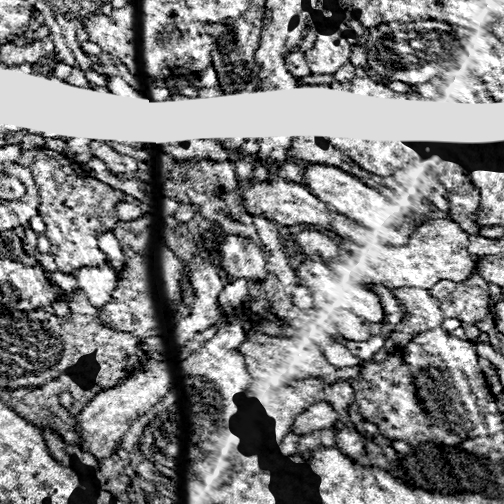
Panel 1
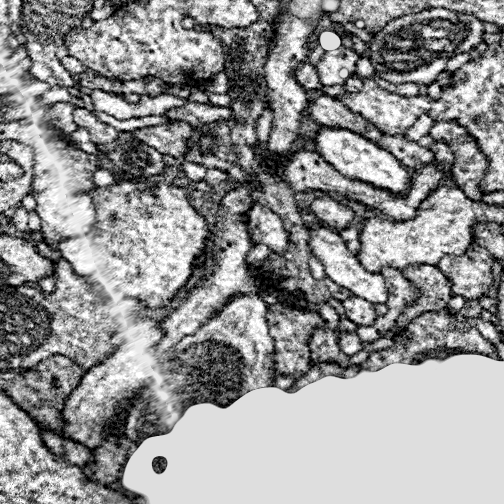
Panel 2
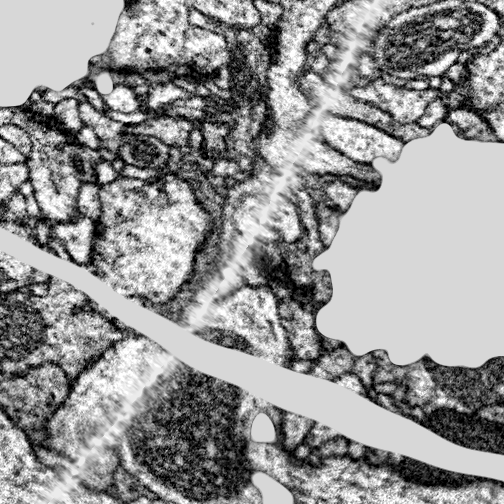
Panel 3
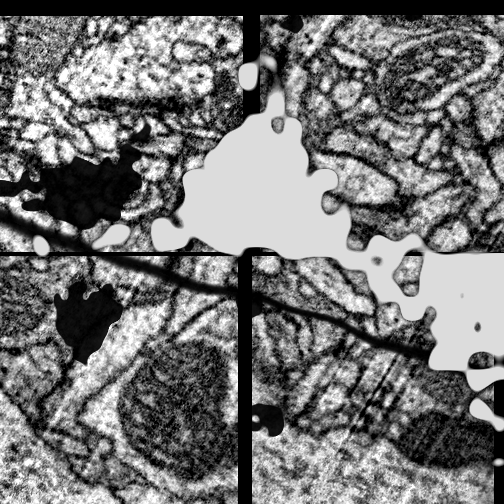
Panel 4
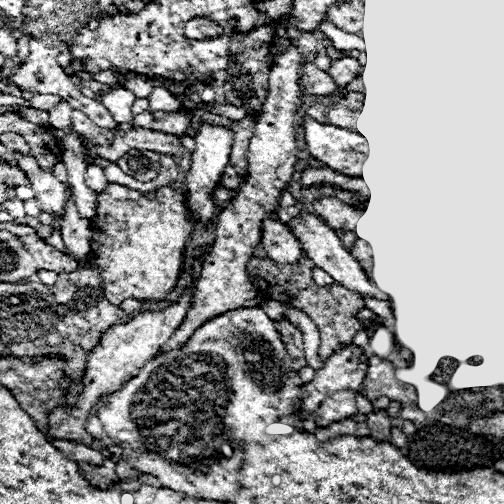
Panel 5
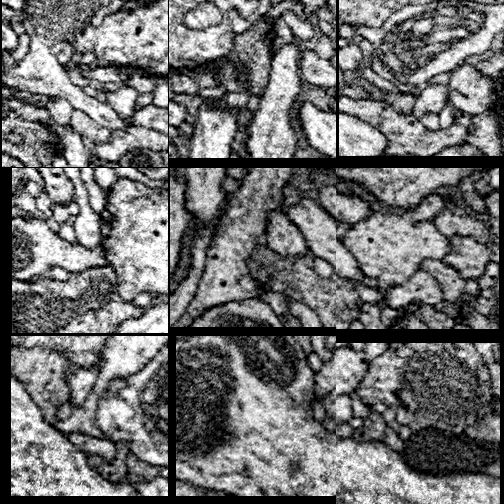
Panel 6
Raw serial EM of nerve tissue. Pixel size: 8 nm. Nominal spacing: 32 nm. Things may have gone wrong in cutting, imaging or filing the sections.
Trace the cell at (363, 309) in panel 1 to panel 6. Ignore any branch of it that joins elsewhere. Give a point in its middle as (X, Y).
(321, 231)

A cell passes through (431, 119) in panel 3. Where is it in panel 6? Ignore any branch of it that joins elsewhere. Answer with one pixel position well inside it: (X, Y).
(433, 99)

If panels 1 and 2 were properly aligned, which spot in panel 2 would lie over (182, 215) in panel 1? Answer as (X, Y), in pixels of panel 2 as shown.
(208, 181)

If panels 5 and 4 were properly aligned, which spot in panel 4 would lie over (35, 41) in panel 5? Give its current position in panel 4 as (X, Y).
(21, 67)

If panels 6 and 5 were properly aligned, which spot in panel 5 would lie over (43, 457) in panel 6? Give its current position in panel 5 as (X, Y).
(33, 466)

